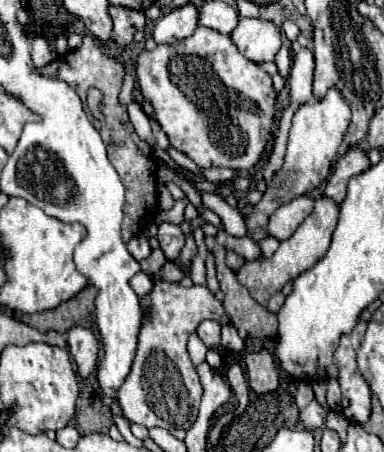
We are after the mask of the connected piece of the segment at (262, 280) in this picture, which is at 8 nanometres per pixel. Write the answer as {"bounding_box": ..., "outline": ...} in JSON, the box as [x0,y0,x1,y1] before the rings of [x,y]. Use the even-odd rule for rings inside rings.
{"bounding_box":[236,194,340,304],"outline":[[[318,194],[314,198],[314,210],[306,216],[302,226],[298,226],[298,230],[288,240],[280,242],[280,248],[272,258],[244,262],[244,266],[236,272],[240,284],[244,284],[260,304],[266,304],[274,292],[282,290],[282,286],[286,282],[296,280],[302,272],[312,268],[314,262],[328,250],[330,240],[332,240],[332,232],[338,222],[338,210],[340,210],[340,206],[332,198],[328,198],[326,194]]]}

